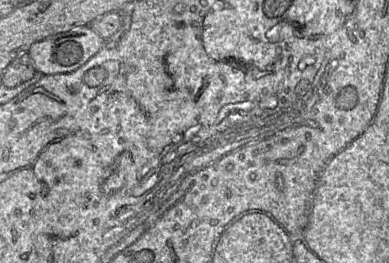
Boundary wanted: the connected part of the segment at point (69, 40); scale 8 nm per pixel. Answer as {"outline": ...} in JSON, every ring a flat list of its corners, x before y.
{"outline":[[87,25,36,42,27,53,36,71,44,75,70,73,83,66,103,44,104,39]]}

